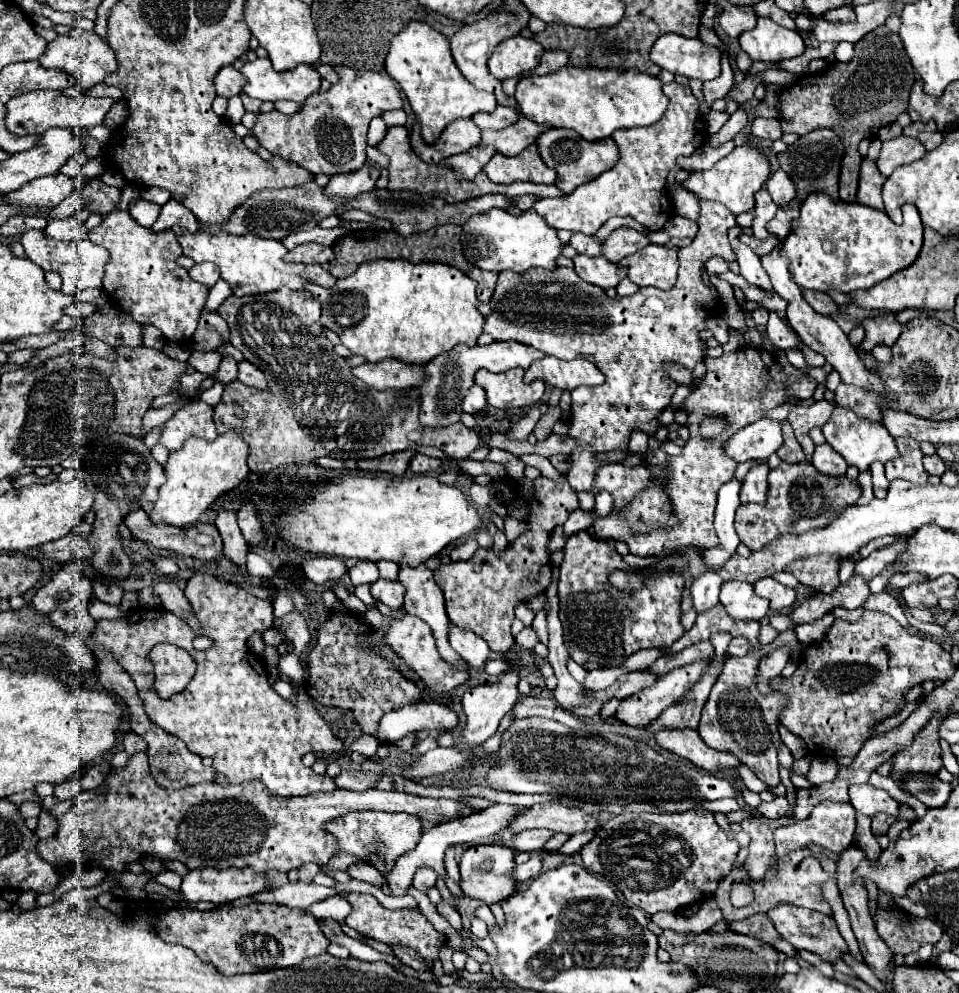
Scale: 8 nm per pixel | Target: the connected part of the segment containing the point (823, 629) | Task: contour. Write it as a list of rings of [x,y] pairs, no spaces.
[[[826,614],[814,622],[797,625],[794,630],[800,643],[812,644],[824,638],[833,622],[834,616]]]

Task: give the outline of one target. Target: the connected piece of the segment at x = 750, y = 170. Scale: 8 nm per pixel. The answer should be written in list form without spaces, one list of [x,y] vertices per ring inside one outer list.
[[[742,144],[742,146],[736,146],[726,158],[718,160],[710,170],[692,172],[690,178],[684,182],[684,186],[690,192],[698,194],[700,200],[722,202],[724,206],[728,206],[732,214],[740,214],[754,208],[754,194],[764,186],[768,176],[770,176],[770,164],[766,156],[760,154],[758,148]]]

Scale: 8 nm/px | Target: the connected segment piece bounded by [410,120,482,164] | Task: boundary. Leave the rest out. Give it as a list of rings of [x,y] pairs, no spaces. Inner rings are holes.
[[[456,120],[446,126],[444,134],[434,144],[426,144],[420,136],[420,124],[416,122],[410,132],[410,144],[414,152],[428,164],[438,164],[444,158],[470,150],[480,142],[480,128],[472,120]]]

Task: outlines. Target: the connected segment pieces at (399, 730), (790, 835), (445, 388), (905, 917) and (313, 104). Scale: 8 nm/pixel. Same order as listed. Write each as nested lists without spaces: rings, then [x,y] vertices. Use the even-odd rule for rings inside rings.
[[[434,702],[408,704],[396,712],[384,714],[380,720],[378,738],[380,742],[394,742],[404,738],[410,732],[420,730],[440,730],[450,732],[458,726],[458,716],[450,708]]]
[[[820,802],[806,820],[800,820],[788,826],[780,826],[774,830],[776,858],[770,862],[770,868],[774,868],[778,858],[782,858],[784,854],[798,850],[798,848],[806,848],[808,842],[814,842],[834,854],[840,854],[846,846],[852,844],[854,830],[856,830],[856,810],[848,802]]]
[[[506,340],[492,342],[488,346],[464,346],[458,344],[450,352],[444,352],[426,364],[426,384],[420,390],[422,394],[422,408],[420,408],[420,422],[424,426],[450,426],[460,420],[460,402],[468,388],[474,384],[474,374],[481,368],[490,372],[506,372],[510,368],[528,368],[532,362],[544,358],[544,354],[532,346],[524,346],[520,342]]]
[[[878,910],[876,930],[896,954],[916,952],[920,946],[936,944],[942,938],[942,928],[938,924],[898,910]]]
[[[334,66],[340,74],[340,82],[324,94],[312,94],[302,108],[292,114],[280,114],[278,110],[259,113],[252,128],[252,136],[262,148],[294,164],[306,168],[310,174],[340,174],[358,170],[366,162],[366,132],[374,116],[382,116],[388,110],[402,108],[402,98],[396,82],[388,74],[372,70],[352,70],[346,66]]]

